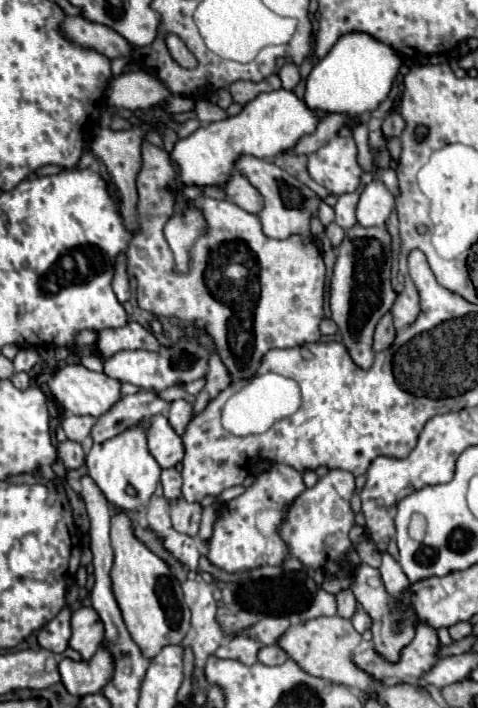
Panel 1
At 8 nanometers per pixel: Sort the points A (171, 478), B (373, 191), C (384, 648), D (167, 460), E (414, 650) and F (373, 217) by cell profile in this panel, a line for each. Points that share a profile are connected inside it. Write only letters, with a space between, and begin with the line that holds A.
A
B F
C
D
E

